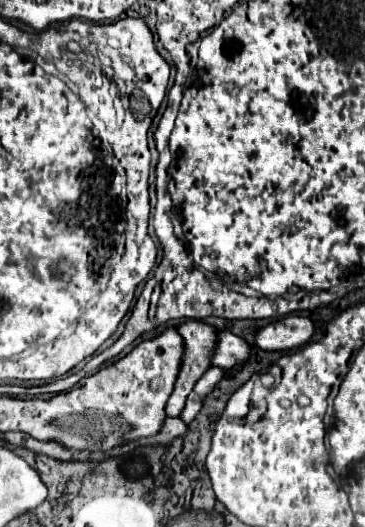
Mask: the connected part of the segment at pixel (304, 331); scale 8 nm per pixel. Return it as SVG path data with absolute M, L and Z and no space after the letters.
M286 316L256 332L254 344L262 350L292 350L306 344L314 334L310 318Z

